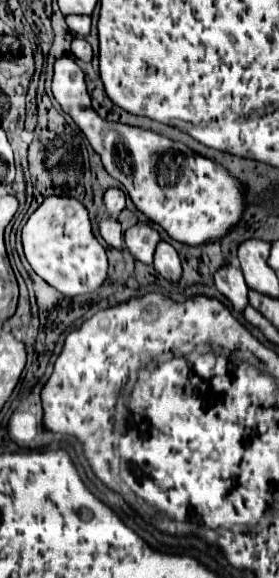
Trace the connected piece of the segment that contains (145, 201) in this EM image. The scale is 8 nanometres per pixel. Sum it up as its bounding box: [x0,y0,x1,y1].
[51,57,247,247]

